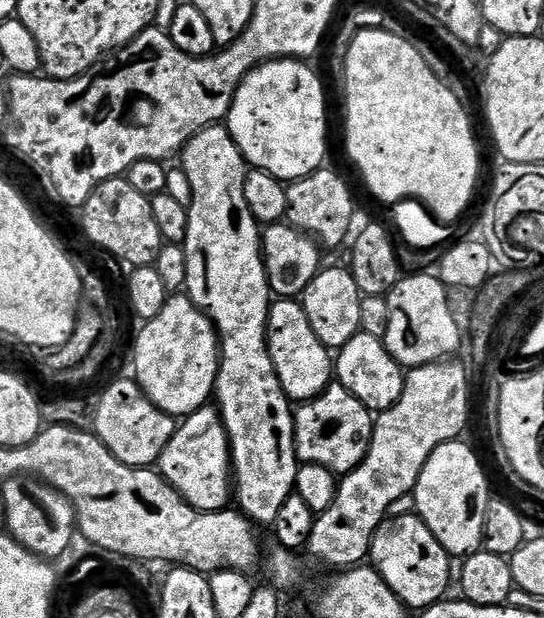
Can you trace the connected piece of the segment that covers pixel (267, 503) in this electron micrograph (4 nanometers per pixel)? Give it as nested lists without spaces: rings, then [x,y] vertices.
[[[221,123],[208,125],[203,131],[196,133],[181,150],[179,160],[179,168],[187,175],[187,183],[193,192],[183,246],[187,255],[184,292],[209,316],[219,334],[221,366],[217,372],[215,404],[221,411],[229,436],[235,501],[238,501],[236,504],[240,512],[250,521],[258,526],[269,527],[272,526],[275,515],[279,515],[283,503],[287,503],[289,496],[296,490],[299,462],[293,430],[295,409],[279,383],[279,375],[269,354],[269,340],[265,338],[271,290],[265,270],[263,229],[257,224],[255,215],[251,215],[251,207],[247,207],[247,195],[243,195],[247,162],[228,128]]]

